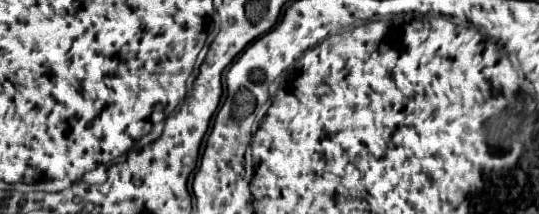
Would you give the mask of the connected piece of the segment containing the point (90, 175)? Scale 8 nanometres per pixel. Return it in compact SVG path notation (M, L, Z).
M100 164L94 170L87 172L83 177L83 180L91 185L104 183L107 180L106 166Z

